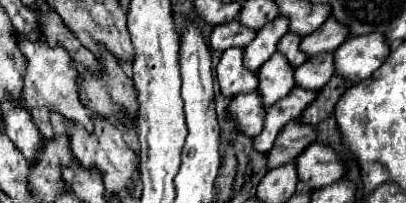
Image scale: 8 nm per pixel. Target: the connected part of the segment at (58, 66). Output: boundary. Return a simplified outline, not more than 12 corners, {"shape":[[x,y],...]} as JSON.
{"shape":[[16,34],[24,104],[46,138],[50,110],[92,130],[74,60]]}

